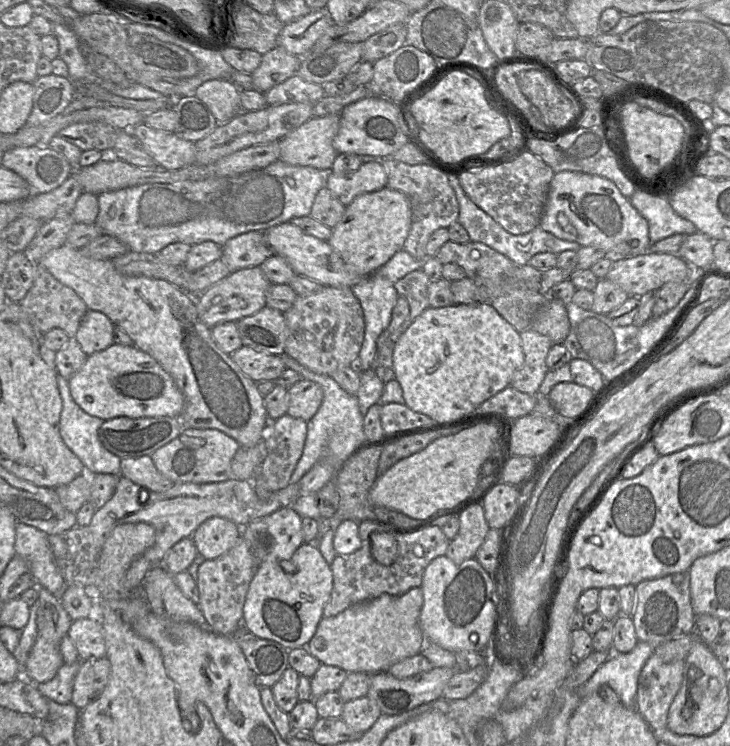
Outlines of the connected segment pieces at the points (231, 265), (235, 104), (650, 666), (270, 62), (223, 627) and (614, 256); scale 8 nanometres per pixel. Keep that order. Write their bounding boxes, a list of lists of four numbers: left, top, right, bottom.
[[222,231,274,273],[195,79,242,124],[636,653,685,730],[251,46,300,93],[198,537,259,635],[540,173,652,262]]

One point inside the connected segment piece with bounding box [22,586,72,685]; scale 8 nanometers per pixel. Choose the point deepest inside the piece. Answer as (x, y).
(53, 623)

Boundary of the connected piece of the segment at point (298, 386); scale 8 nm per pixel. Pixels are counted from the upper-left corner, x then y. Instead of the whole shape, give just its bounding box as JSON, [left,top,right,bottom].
[287,379,323,421]

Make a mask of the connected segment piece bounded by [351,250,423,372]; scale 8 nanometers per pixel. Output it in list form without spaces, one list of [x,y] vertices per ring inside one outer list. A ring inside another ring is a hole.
[[[400,250],[374,273],[351,288],[353,294],[360,302],[364,314],[364,339],[359,352],[362,372],[368,370],[374,364],[377,339],[391,322],[392,310],[399,297],[395,289],[395,283],[408,273],[421,269],[422,262],[415,259],[407,251]]]

